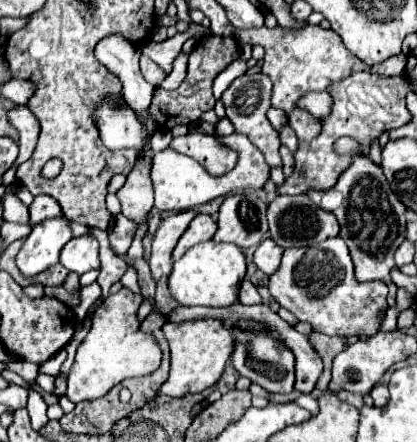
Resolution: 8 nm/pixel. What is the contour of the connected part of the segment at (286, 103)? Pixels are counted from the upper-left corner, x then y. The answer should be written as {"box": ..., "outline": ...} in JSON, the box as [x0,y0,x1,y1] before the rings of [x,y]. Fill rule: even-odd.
{"box":[235,25,370,141],"outline":[[[306,25],[304,29],[298,29],[298,31],[288,31],[282,27],[236,30],[235,36],[240,43],[262,45],[266,49],[262,73],[268,75],[274,83],[272,107],[288,113],[288,125],[296,131],[300,141],[314,139],[320,133],[320,123],[310,113],[300,111],[296,107],[296,101],[308,91],[324,91],[330,83],[342,81],[350,73],[370,69],[344,47],[342,39],[332,29],[322,29],[318,25]]]}

